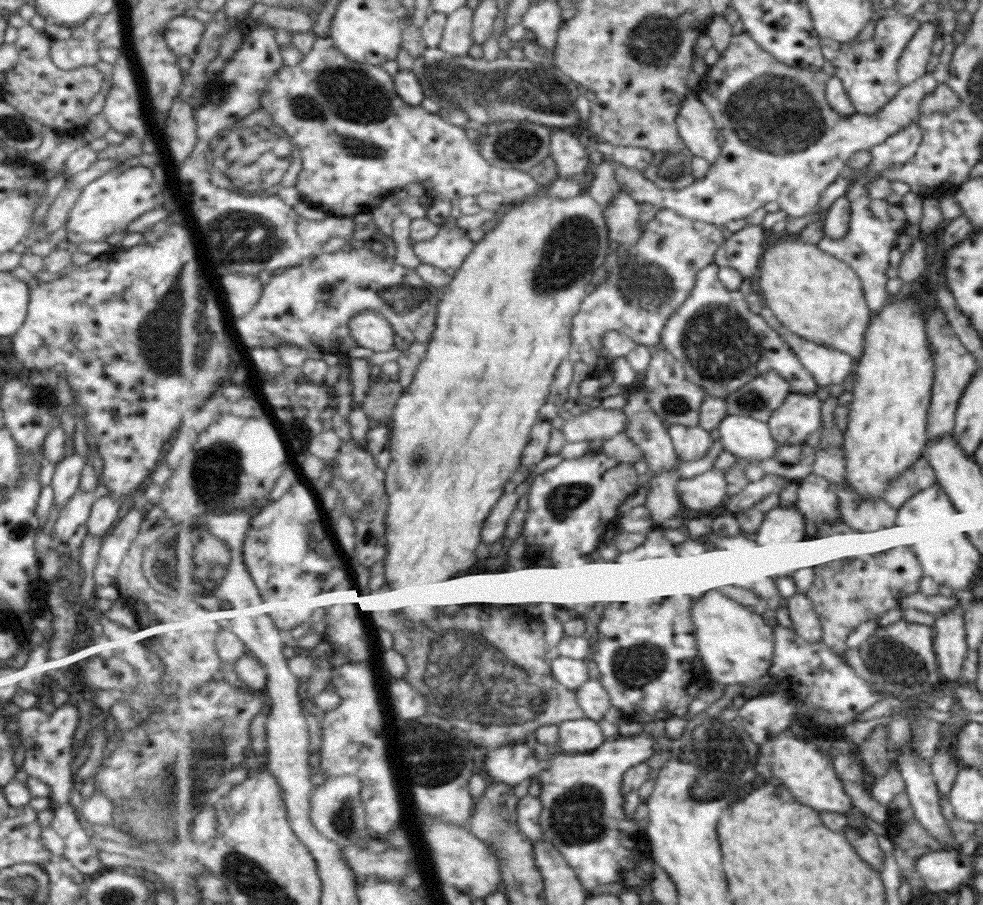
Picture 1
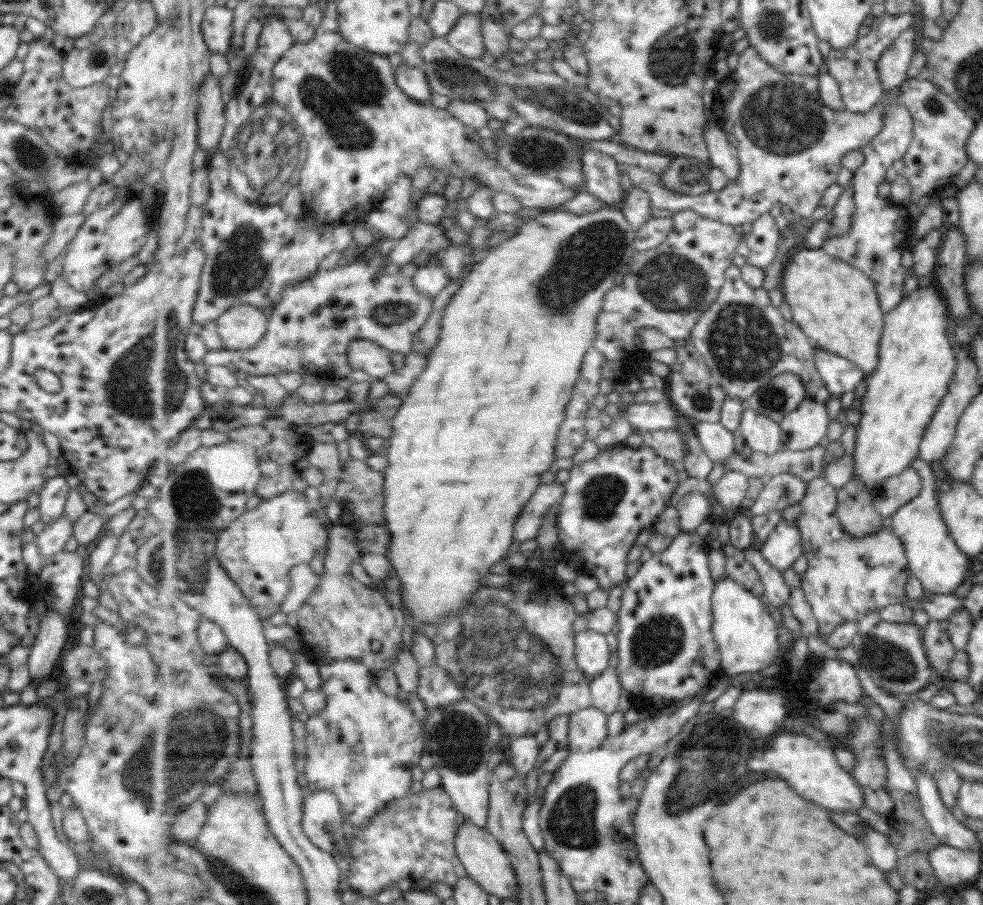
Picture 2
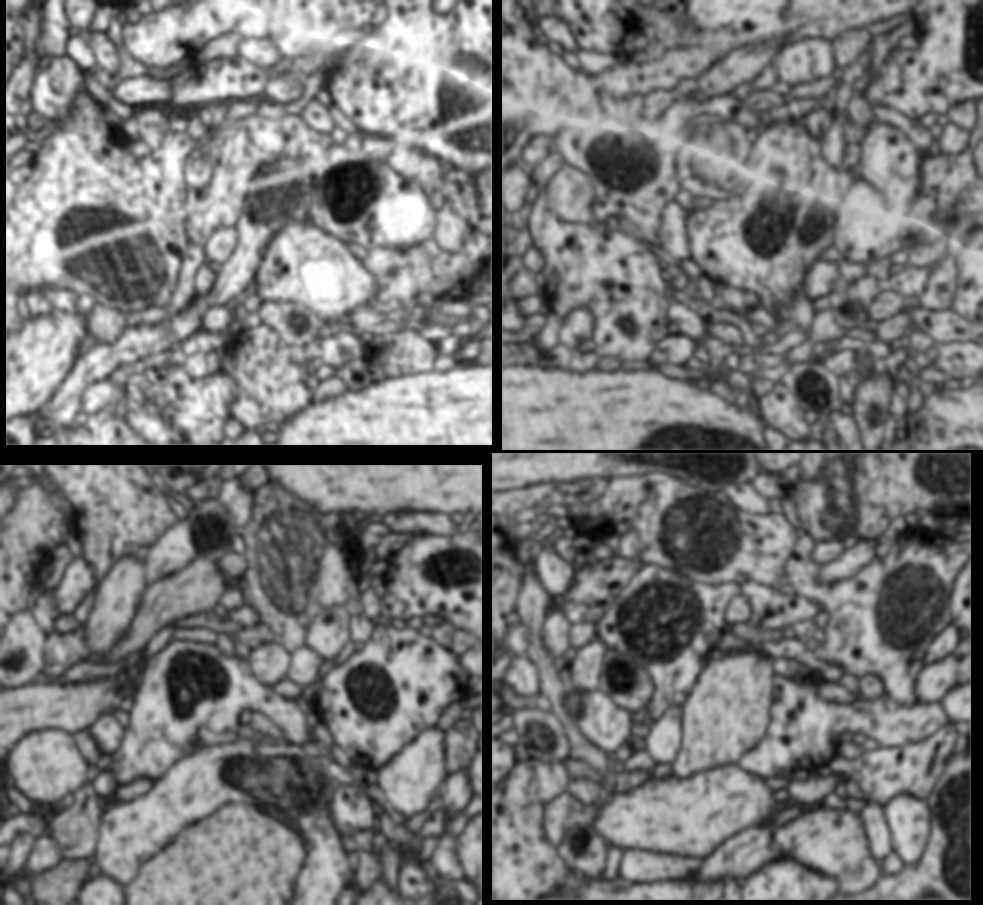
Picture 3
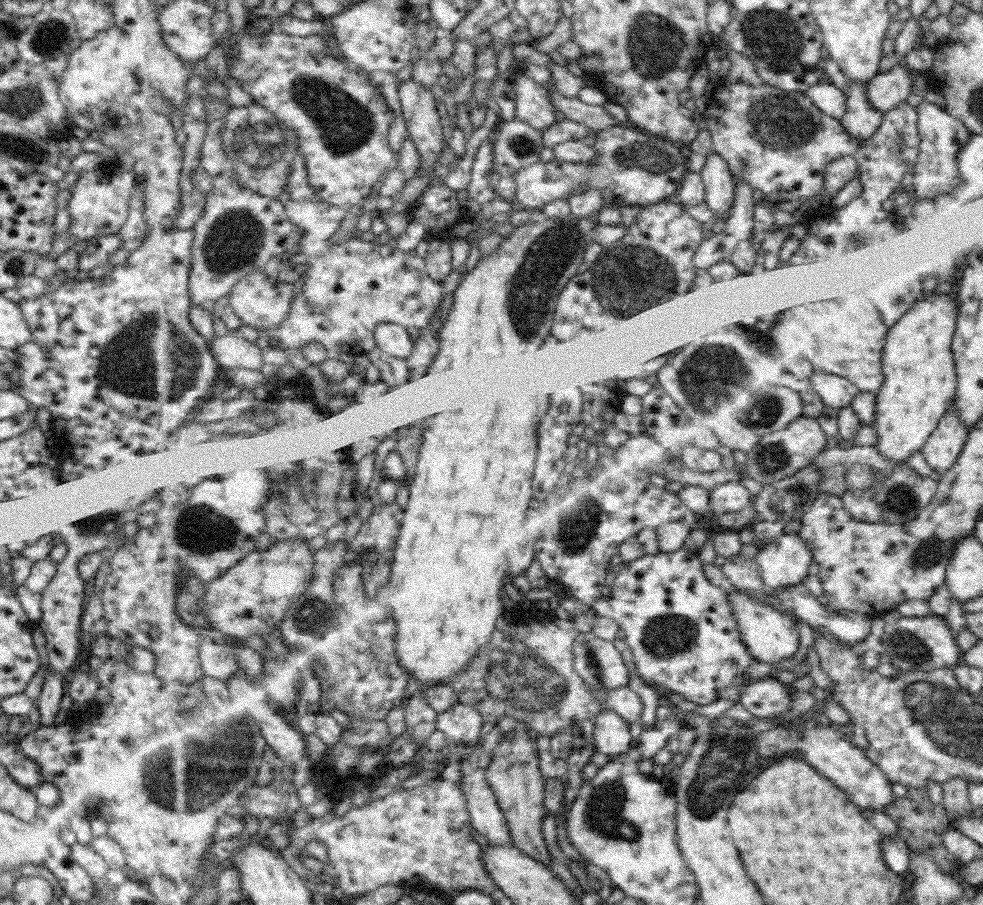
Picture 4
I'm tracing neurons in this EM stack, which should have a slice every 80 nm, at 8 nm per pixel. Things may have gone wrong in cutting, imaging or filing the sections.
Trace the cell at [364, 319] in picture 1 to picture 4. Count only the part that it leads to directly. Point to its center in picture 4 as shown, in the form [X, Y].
[395, 339]

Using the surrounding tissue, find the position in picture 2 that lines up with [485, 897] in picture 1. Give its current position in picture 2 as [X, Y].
[499, 893]

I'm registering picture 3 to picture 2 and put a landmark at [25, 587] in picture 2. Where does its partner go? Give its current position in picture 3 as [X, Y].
[201, 44]

